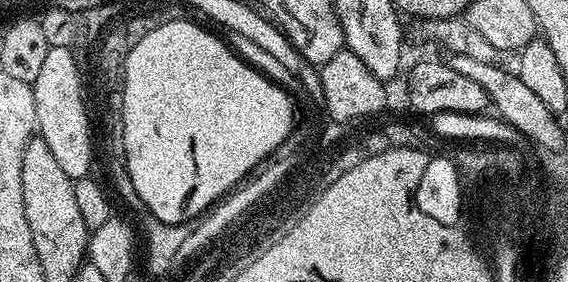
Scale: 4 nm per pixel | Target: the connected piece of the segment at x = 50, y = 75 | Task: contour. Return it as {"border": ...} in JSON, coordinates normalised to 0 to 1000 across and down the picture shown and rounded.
{"border":[[[113,167],[85,170],[76,202],[76,230],[69,241],[69,273],[62,273],[55,305],[62,344],[63,461],[69,468],[69,486],[83,500],[90,543],[97,553],[97,571],[104,571],[111,613],[118,613],[118,628],[125,628],[132,642],[151,631],[162,610],[157,603],[167,592],[167,479],[160,461],[160,397],[143,383],[143,348],[139,348],[139,326],[136,326],[136,252],[129,252],[129,209],[121,209],[120,177]]]}

